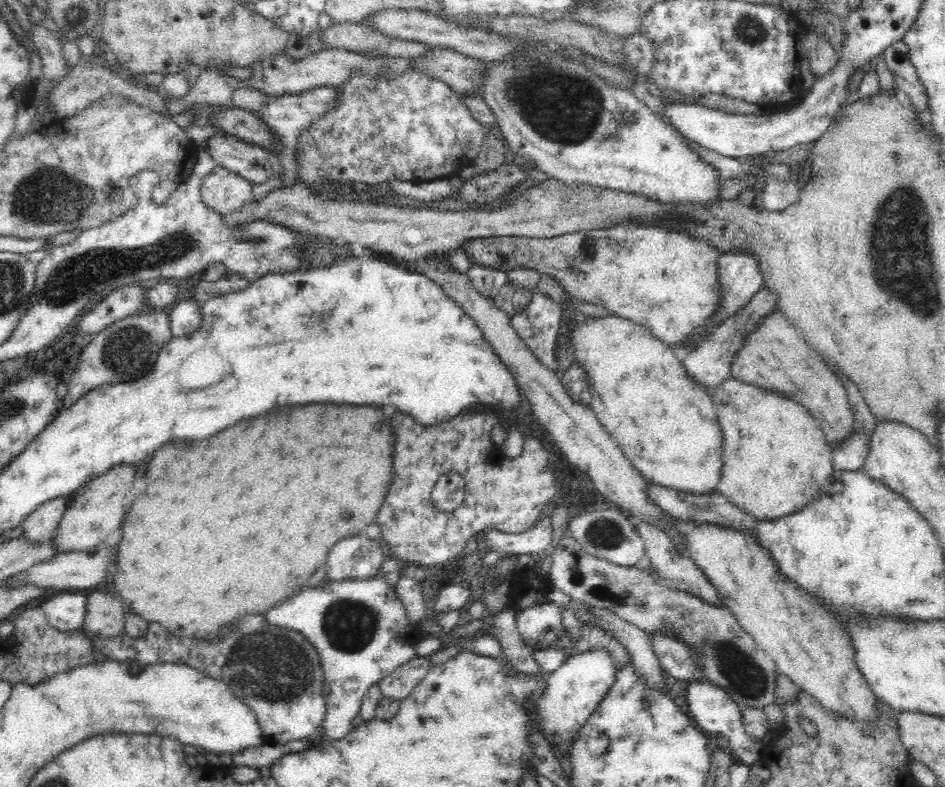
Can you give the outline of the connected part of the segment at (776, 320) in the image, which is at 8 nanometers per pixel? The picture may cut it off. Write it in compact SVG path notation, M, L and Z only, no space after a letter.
M780 308L760 318L758 326L744 338L730 370L732 379L778 392L801 403L816 419L829 444L844 440L852 432L854 417L844 385L828 363L819 359L816 352L808 346L800 330L789 322Z

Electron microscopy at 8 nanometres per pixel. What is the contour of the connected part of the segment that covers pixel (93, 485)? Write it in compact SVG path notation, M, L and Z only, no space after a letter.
M115 466L98 478L83 484L68 498L64 514L58 522L58 528L52 536L52 547L56 554L69 552L91 553L100 543L105 543L108 536L116 531L125 517L124 498L130 492L134 482L136 467Z

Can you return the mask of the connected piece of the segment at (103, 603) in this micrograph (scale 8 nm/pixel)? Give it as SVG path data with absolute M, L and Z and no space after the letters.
M96 590L87 596L82 631L102 639L126 635L125 613L122 599L104 593L103 590Z

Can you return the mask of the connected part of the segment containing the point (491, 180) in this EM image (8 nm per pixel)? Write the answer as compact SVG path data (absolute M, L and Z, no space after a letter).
M518 161L512 166L503 165L496 172L480 174L464 181L460 188L460 197L466 202L484 204L494 202L507 191L517 186L527 186L525 182L525 166Z

